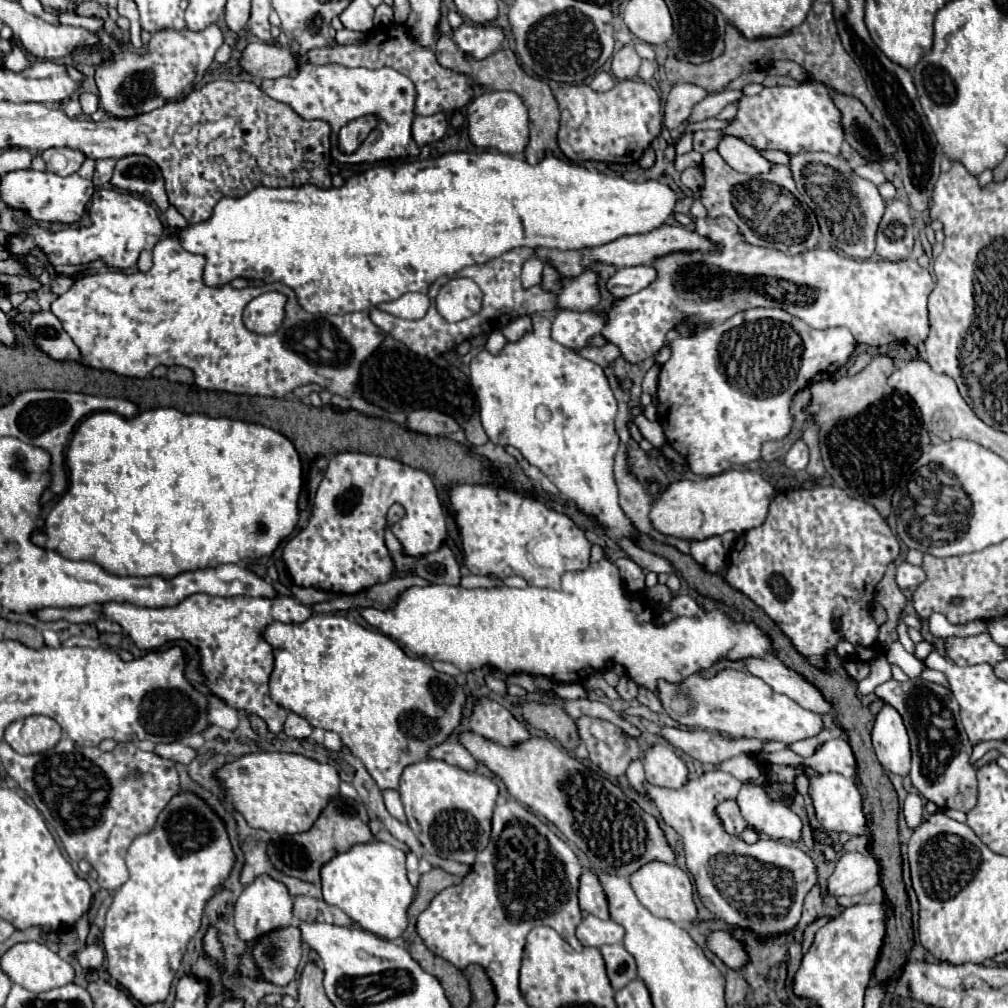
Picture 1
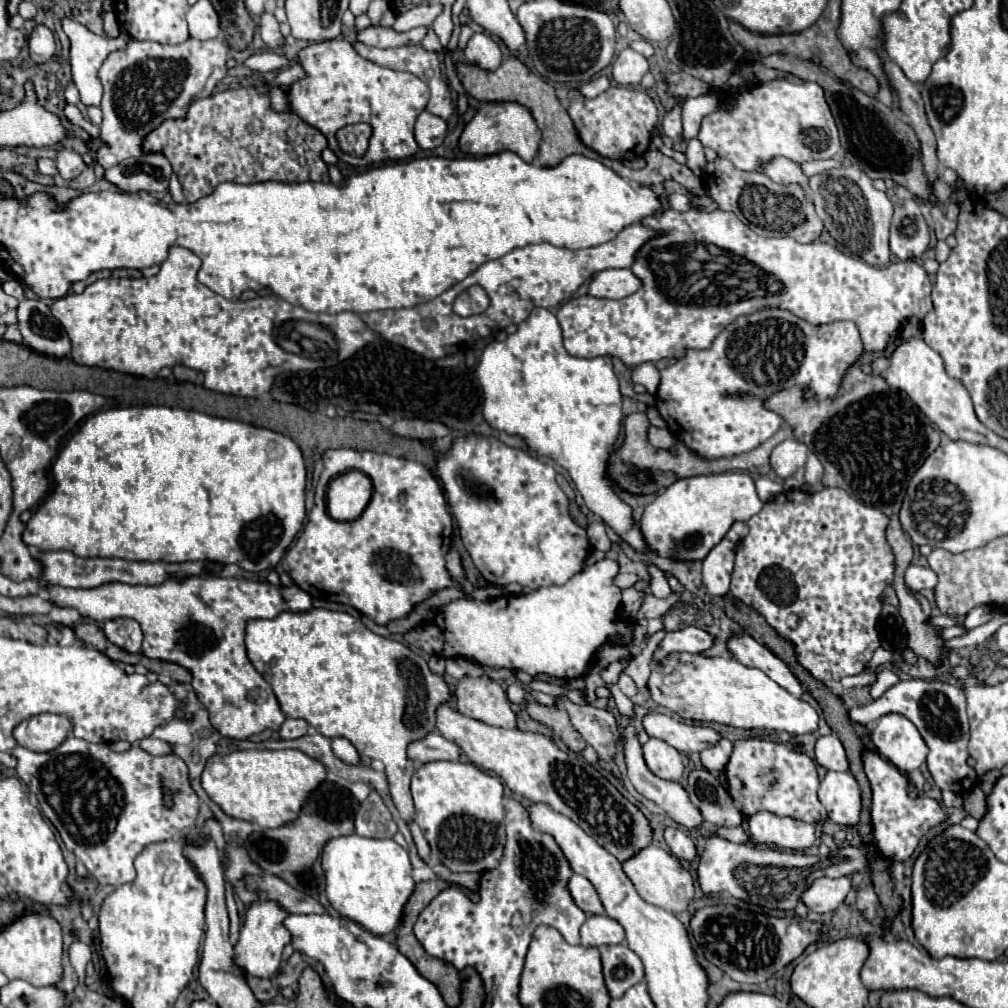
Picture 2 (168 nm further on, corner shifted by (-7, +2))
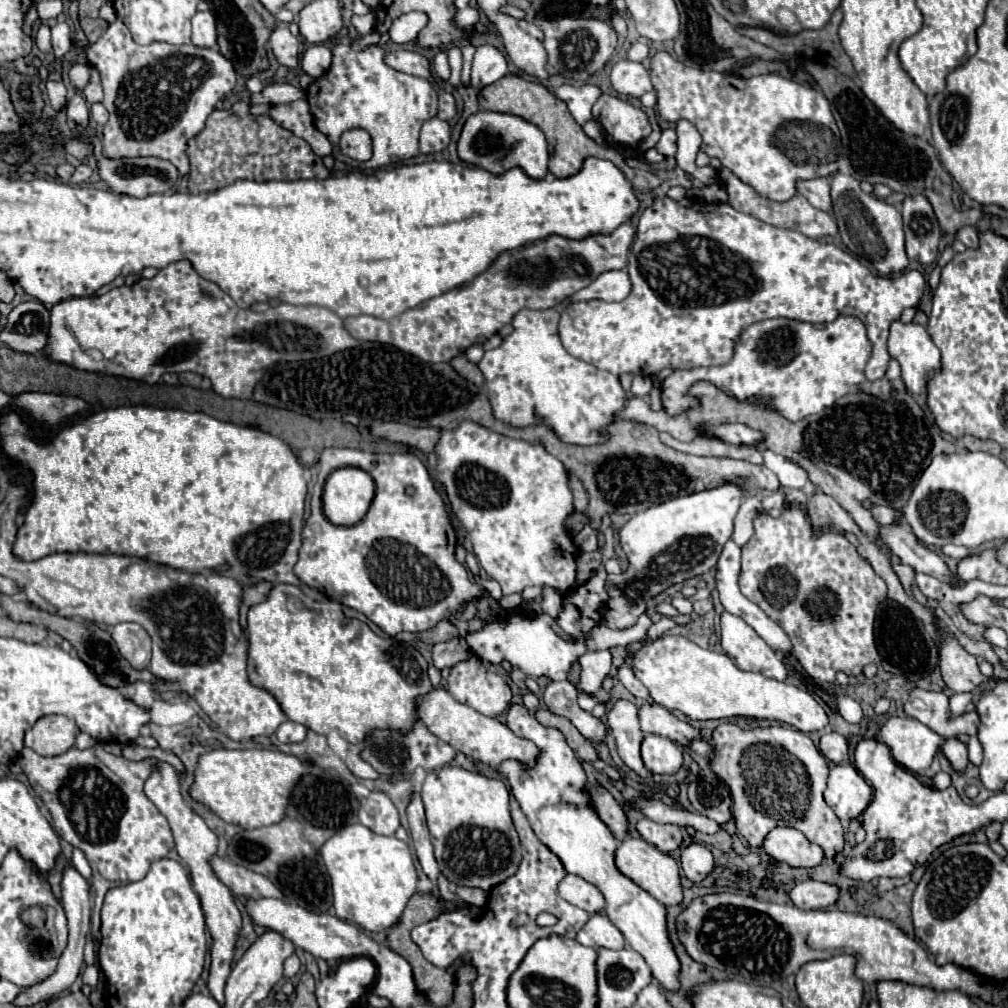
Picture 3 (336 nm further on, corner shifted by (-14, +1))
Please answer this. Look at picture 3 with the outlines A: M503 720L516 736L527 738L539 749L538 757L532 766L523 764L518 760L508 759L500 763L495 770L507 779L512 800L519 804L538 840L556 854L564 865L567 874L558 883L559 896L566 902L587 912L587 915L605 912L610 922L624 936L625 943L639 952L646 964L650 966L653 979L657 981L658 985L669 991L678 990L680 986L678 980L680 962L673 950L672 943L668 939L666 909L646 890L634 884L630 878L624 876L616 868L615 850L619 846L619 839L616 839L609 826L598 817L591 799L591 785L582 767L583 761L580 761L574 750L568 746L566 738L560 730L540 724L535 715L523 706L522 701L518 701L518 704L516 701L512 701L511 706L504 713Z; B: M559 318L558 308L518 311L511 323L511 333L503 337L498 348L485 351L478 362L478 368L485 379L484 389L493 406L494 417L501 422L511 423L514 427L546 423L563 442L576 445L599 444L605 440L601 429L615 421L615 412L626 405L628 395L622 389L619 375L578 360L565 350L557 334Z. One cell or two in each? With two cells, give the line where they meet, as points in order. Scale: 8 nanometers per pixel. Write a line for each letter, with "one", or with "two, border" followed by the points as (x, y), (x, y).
A: two, border (567, 873), (579, 875), (589, 881), (601, 893), (604, 899), (604, 911)
B: one

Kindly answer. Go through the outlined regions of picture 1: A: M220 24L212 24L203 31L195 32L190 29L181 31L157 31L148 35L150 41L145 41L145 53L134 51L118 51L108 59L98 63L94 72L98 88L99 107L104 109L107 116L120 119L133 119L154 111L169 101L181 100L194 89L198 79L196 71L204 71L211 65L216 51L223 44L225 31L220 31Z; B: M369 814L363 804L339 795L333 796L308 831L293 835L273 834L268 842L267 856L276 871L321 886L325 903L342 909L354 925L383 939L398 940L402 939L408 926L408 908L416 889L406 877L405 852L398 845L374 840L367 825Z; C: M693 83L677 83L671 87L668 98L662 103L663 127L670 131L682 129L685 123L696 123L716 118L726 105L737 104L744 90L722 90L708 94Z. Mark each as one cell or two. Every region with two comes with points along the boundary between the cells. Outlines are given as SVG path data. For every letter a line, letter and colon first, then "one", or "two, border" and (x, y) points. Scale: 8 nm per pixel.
A: one
B: two, border (373, 840), (356, 843), (332, 856), (319, 869), (321, 885)
C: two, border (708, 94), (691, 109), (686, 122)

